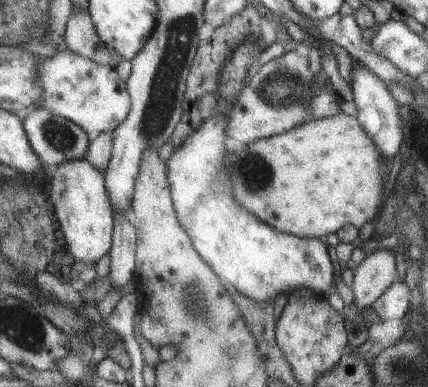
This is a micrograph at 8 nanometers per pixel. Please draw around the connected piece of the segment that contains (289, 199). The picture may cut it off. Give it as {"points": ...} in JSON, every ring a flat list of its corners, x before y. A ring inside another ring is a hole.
{"points":[[341,112,330,117,307,120,269,139,257,139,247,145,245,152,226,152,223,166,228,170,231,192,243,208,279,232,311,238,321,238,337,231,344,224,352,224,359,229,371,222,381,204,379,196,388,174,379,148,362,128,357,116]]}

